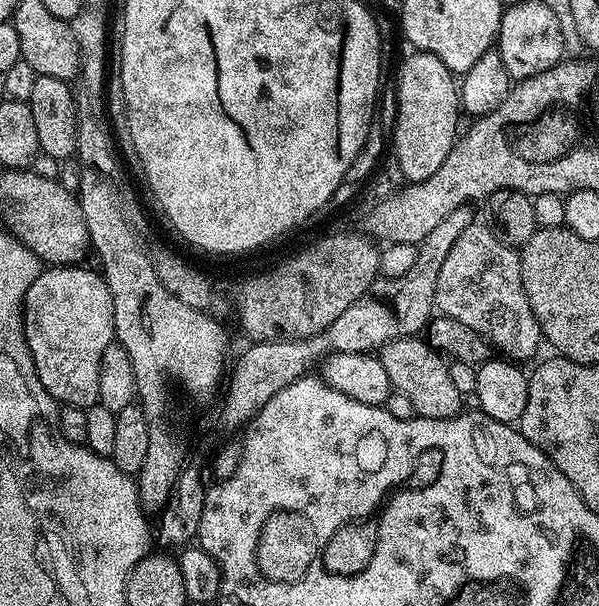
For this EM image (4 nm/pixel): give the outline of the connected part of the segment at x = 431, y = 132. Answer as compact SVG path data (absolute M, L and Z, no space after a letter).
M417 50L411 51L411 53L411 56L398 68L398 117L394 120L395 157L393 156L393 159L398 165L399 173L403 177L406 175L407 181L413 182L432 178L432 174L436 174L436 170L440 170L444 158L448 158L455 140L459 137L456 122L460 115L460 101L458 98L459 85L456 83L455 73L450 72L448 66L444 66L444 62L440 62L440 58Z

